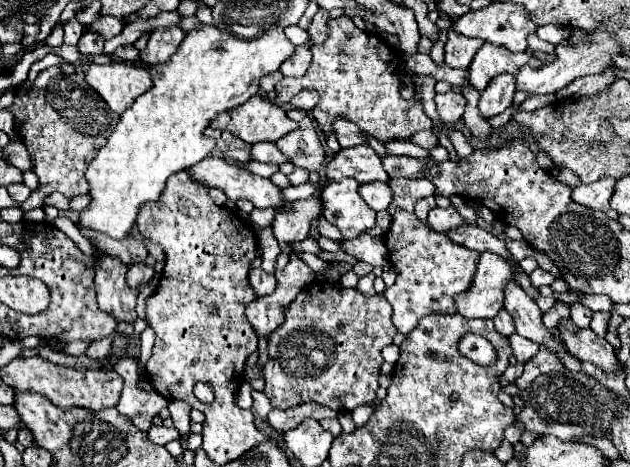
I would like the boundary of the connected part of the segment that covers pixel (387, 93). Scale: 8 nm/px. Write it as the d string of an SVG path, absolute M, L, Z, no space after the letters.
M350 17L330 19L330 37L322 45L312 47L312 61L302 77L284 77L276 83L278 103L288 103L302 89L320 93L320 103L314 107L314 119L324 135L332 135L332 121L342 117L356 123L362 131L376 137L380 143L392 139L410 139L414 133L430 129L432 121L424 115L422 105L404 101L398 93L398 63L400 59L378 37L358 29Z

